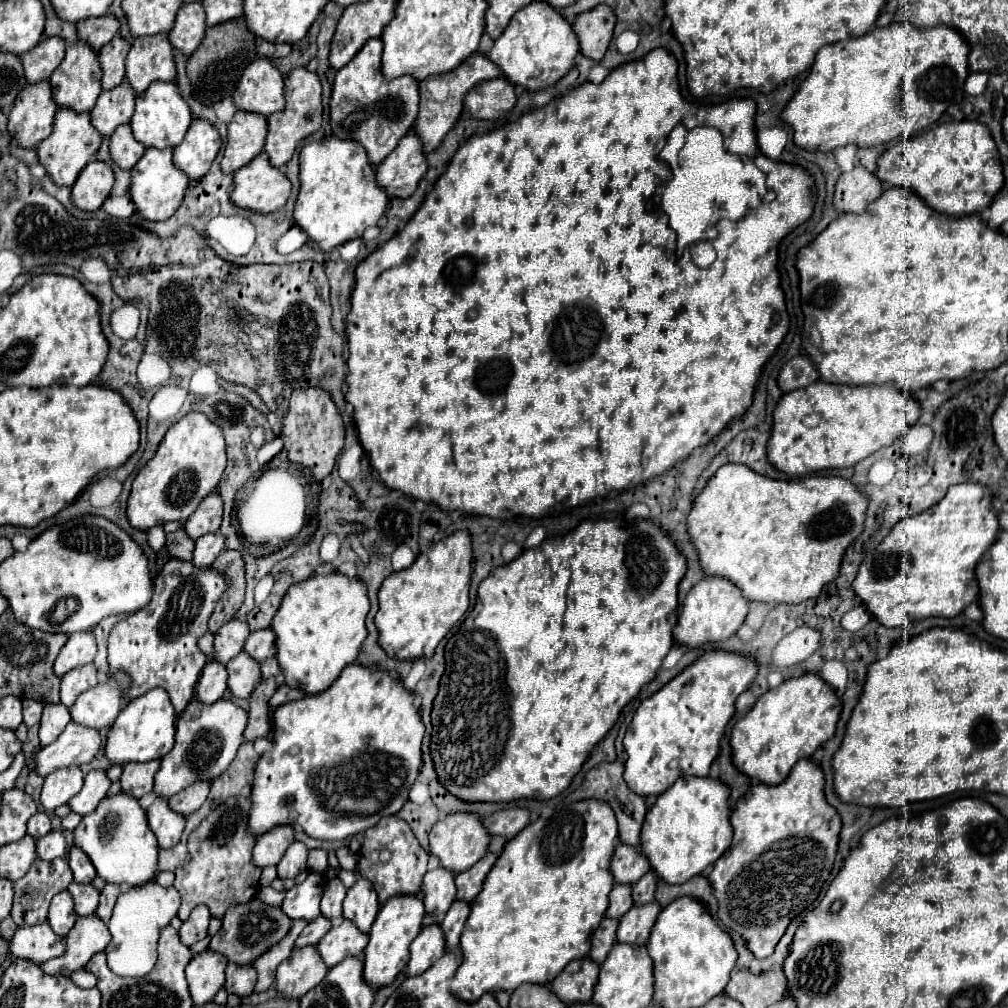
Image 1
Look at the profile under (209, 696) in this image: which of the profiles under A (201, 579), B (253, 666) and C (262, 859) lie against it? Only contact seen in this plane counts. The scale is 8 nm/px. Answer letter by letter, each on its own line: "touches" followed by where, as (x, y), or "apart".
A: touches (199, 678)
B: touches (227, 677)
C: apart

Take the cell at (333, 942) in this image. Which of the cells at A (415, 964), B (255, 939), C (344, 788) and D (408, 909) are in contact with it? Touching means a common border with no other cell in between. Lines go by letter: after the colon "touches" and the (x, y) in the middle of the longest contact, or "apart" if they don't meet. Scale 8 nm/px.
A: apart
B: apart
C: apart
D: touches (365, 945)

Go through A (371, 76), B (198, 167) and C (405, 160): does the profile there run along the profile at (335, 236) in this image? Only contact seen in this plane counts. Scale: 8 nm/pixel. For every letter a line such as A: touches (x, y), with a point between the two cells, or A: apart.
A: touches (361, 144)
B: apart
C: touches (380, 184)

